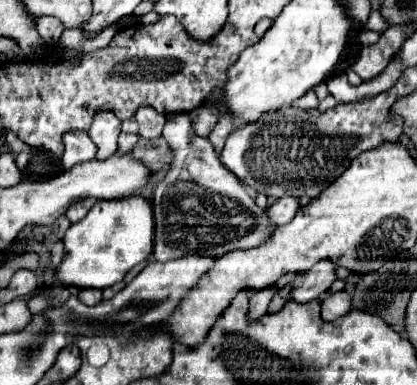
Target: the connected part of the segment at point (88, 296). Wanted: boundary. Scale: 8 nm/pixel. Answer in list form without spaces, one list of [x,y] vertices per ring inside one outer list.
[[[78,289],[78,295],[76,295],[80,301],[84,301],[84,305],[96,305],[100,303],[102,299],[102,291],[100,289]]]

